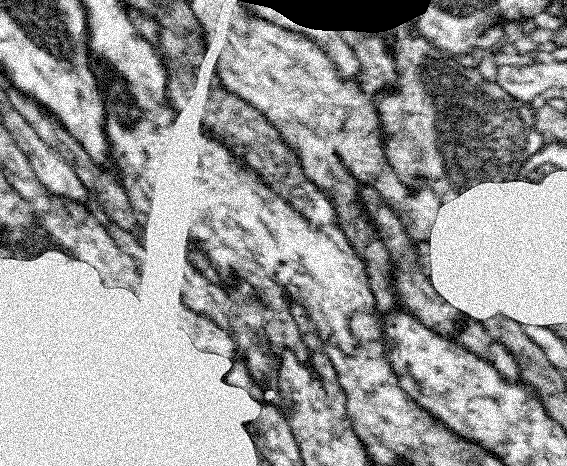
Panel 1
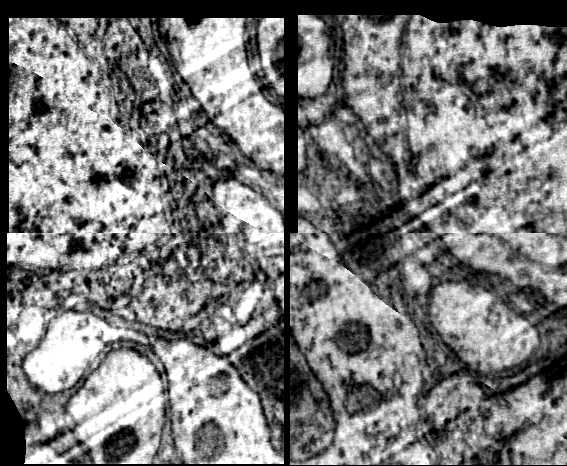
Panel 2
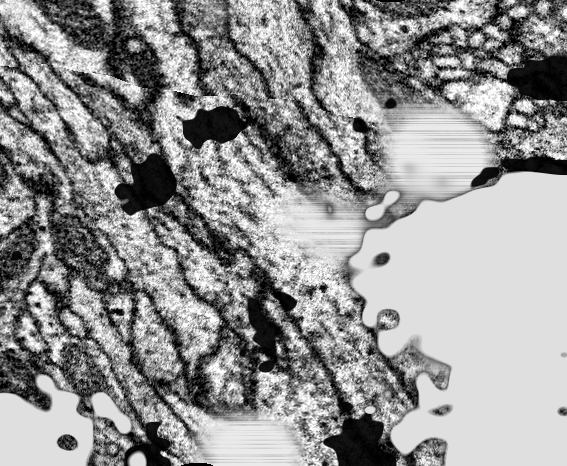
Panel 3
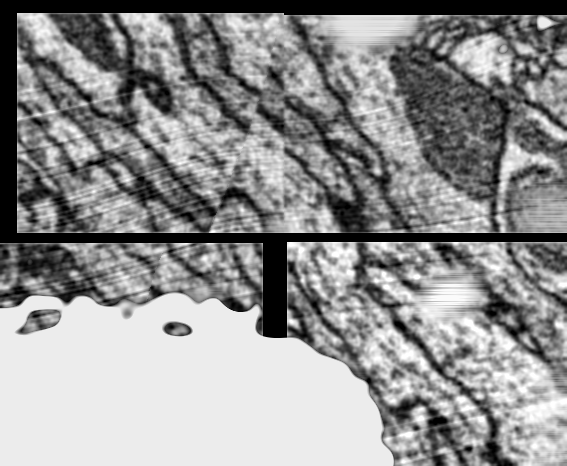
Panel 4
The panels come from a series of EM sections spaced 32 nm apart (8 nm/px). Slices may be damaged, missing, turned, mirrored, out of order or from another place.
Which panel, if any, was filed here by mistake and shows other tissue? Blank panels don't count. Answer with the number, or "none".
2

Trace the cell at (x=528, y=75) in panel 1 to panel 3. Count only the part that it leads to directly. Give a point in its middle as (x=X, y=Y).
(x=488, y=101)

